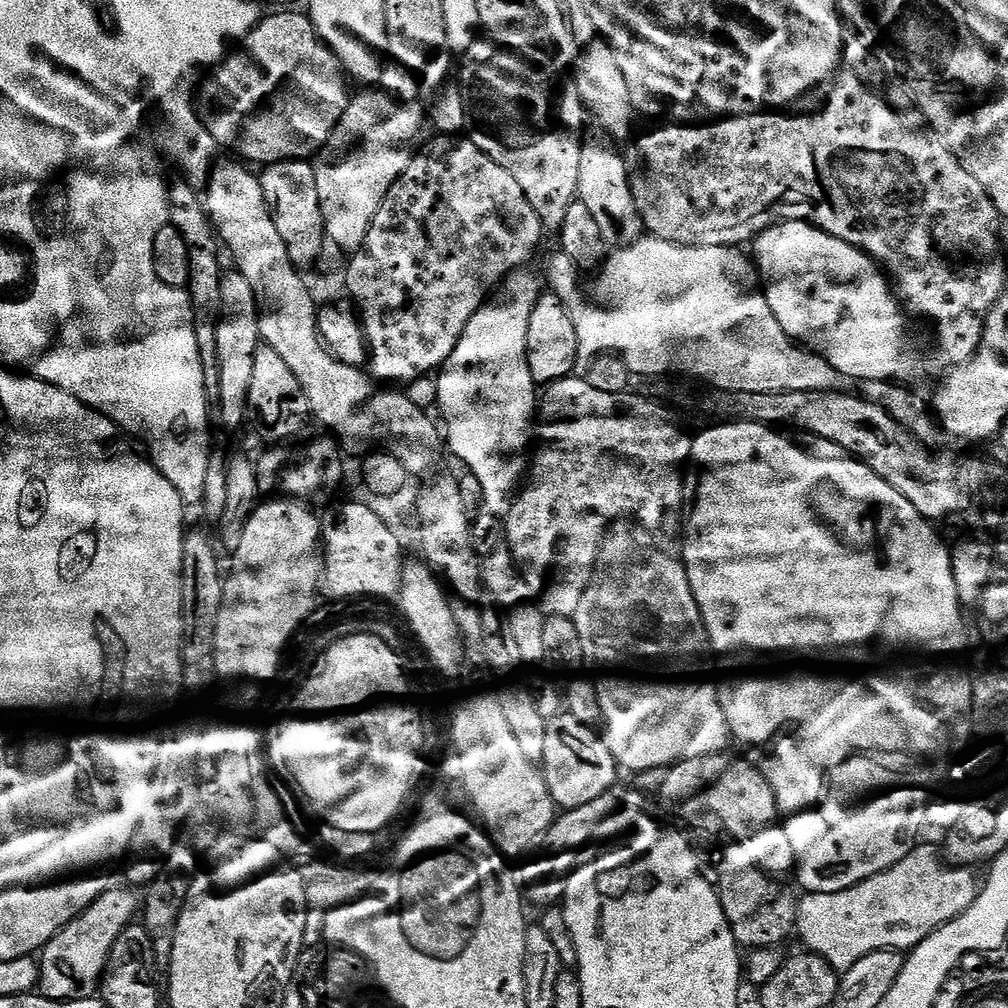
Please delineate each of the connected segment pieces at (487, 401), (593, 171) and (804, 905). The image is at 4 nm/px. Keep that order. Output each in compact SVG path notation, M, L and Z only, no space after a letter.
M517 270L505 276L495 295L470 318L458 346L454 346L454 354L450 354L436 380L438 409L444 415L442 424L450 452L452 448L453 454L468 467L465 469L482 482L485 501L499 514L507 513L514 493L525 479L526 456L524 460L520 452L527 450L528 443L529 448L533 443L534 417L538 412L538 385L530 374L526 334L530 314L542 295L542 280L524 271L528 270Z
M603 135L590 136L583 141L582 166L578 166L578 199L593 211L602 229L602 238L606 238L610 246L633 244L645 235L646 229L641 205L636 205L636 196L632 193L628 164L620 157L615 143L609 142Z
M913 854L896 868L844 892L801 895L796 906L798 940L800 936L811 955L821 956L840 974L868 954L904 954L916 948L927 936L970 910L978 895L978 880L976 884L971 871L962 867L953 870L940 860Z

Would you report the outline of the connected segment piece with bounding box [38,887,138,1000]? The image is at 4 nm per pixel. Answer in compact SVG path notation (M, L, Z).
M109 887L76 920L72 920L38 956L40 966L39 995L47 1000L90 1000L99 993L108 959L122 934L133 927L138 916L138 896L127 887Z

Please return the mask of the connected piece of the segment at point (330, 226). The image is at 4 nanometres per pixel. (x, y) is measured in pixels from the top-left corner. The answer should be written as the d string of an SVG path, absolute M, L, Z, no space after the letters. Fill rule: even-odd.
M368 88L349 101L335 130L317 153L313 168L325 237L345 253L354 253L364 244L370 222L386 194L415 155L414 142L424 124L426 128L426 110L421 103L395 100L383 90Z

